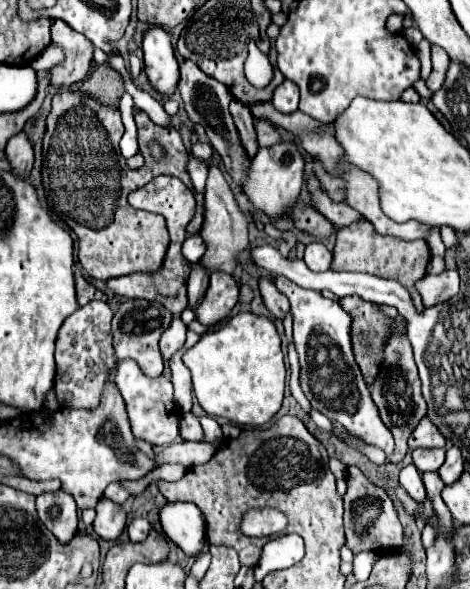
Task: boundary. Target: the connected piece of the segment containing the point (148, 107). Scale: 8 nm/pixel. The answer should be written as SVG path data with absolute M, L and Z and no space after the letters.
M132 89L132 97L134 97L134 105L138 107L138 109L142 109L144 113L148 113L148 117L156 123L156 125L164 125L164 127L168 127L170 123L170 115L166 115L166 111L164 111L164 107L162 107L162 103L160 101L156 101L156 99L152 99L148 93L144 93L144 91L140 91L140 89Z

